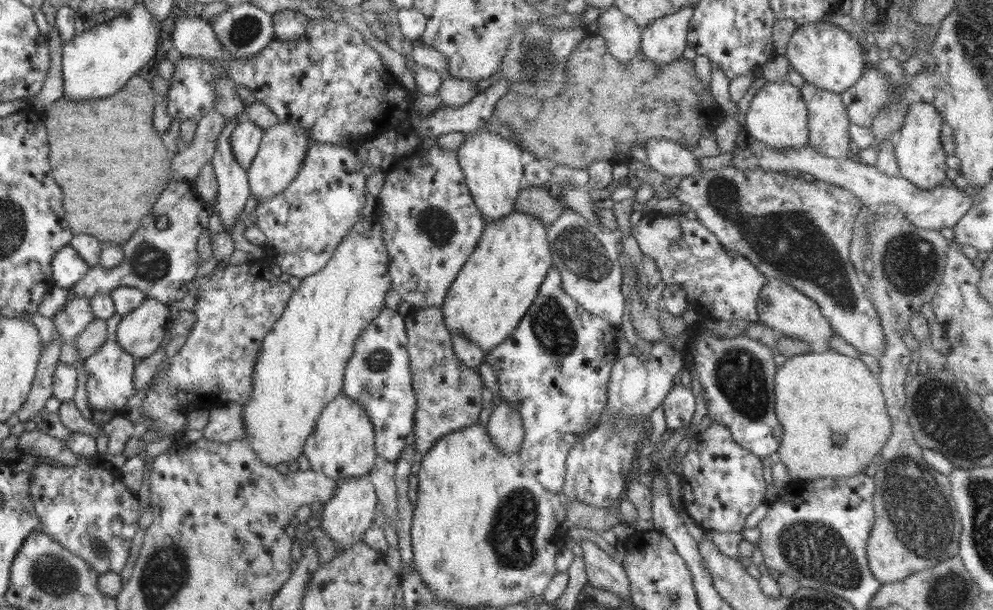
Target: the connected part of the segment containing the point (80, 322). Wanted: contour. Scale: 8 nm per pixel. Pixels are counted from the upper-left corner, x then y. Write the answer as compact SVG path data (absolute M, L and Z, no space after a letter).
M86 296L71 298L54 315L55 333L64 342L74 341L94 319L95 314Z

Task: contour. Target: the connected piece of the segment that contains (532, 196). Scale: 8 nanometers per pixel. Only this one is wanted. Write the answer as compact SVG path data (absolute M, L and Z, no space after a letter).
M521 188L514 203L514 211L537 216L537 219L541 220L546 228L562 214L564 209L563 202L552 198L547 188Z

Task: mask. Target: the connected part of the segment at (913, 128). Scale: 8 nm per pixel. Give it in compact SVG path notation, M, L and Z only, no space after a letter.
M921 100L910 104L904 125L896 136L895 154L900 167L900 176L914 183L918 189L930 190L948 183L946 153L942 147L942 126L944 119L935 109L934 104Z

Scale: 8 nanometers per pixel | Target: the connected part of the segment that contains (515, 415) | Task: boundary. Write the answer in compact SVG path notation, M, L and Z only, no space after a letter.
M500 394L498 401L486 425L490 442L505 454L517 453L524 438L520 413Z

